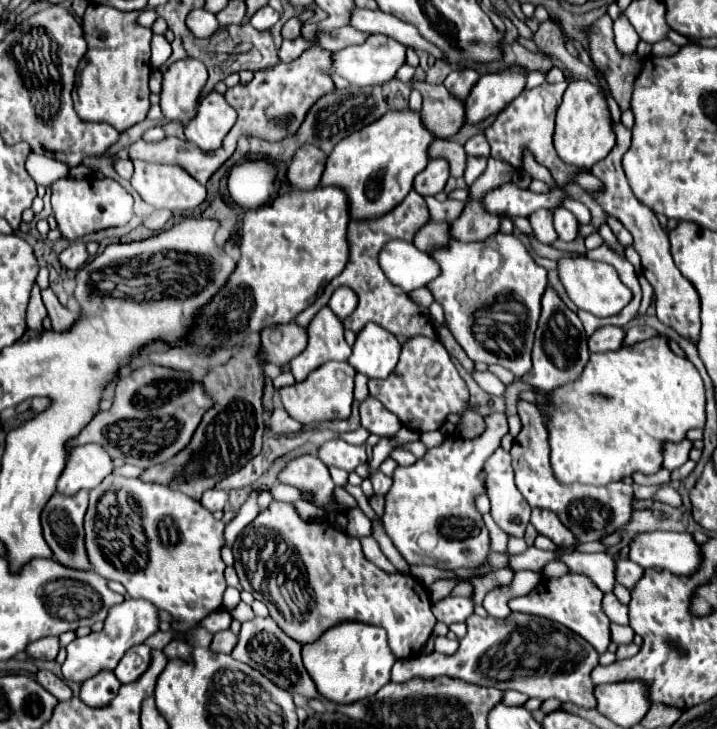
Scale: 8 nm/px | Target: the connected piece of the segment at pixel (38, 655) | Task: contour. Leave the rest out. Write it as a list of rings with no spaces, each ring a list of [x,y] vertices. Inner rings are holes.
[[[44,637],[40,641],[34,641],[32,645],[28,645],[26,653],[32,657],[32,659],[46,659],[46,661],[52,661],[56,659],[60,651],[60,639],[58,637]]]

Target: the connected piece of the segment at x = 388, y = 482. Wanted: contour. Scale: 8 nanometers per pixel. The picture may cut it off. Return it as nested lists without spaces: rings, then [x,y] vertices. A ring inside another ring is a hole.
[[[375,474],[371,477],[371,483],[375,495],[385,496],[390,490],[393,480],[383,474]]]

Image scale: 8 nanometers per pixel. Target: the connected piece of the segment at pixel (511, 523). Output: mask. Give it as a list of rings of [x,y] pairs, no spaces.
[[[498,449],[484,467],[488,499],[492,503],[492,519],[496,525],[514,537],[524,537],[530,505],[524,501],[522,493],[514,485],[514,471],[510,465],[510,455],[504,449]]]

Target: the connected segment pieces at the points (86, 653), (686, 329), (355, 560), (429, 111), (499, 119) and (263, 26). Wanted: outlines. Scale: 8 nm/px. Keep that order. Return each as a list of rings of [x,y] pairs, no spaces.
[[[124,599],[124,603],[110,609],[110,615],[102,631],[90,633],[88,637],[78,637],[66,647],[68,657],[62,665],[62,675],[68,681],[84,683],[86,679],[98,675],[100,671],[114,671],[118,661],[130,647],[142,645],[156,631],[158,631],[156,607],[144,599]]]
[[[614,125],[614,131],[616,131],[614,149],[608,153],[608,157],[604,157],[602,161],[598,161],[592,167],[592,175],[596,175],[604,183],[604,191],[594,193],[594,199],[600,201],[600,205],[604,207],[604,211],[608,215],[616,217],[632,233],[634,249],[638,251],[638,255],[642,259],[644,277],[654,287],[656,317],[664,325],[672,327],[680,337],[690,339],[692,343],[698,343],[698,339],[700,339],[700,297],[698,297],[696,289],[692,287],[692,283],[676,269],[672,255],[670,255],[670,241],[668,241],[666,229],[658,223],[656,215],[648,207],[644,207],[644,205],[640,205],[640,201],[636,201],[636,197],[628,185],[628,179],[622,169],[622,155],[630,147],[632,131],[626,129],[624,125]]]
[[[272,501],[268,509],[264,509],[248,525],[246,531],[250,533],[252,529],[258,527],[280,533],[284,541],[290,543],[298,555],[306,557],[306,575],[310,583],[308,589],[312,595],[310,613],[306,615],[308,619],[289,621],[274,604],[270,602],[268,606],[271,618],[288,637],[292,637],[300,645],[308,645],[320,639],[320,633],[328,631],[334,625],[340,625],[342,621],[358,621],[358,623],[384,627],[388,633],[388,645],[398,659],[406,659],[422,651],[426,639],[432,633],[436,619],[430,611],[432,605],[430,595],[426,587],[422,589],[418,579],[414,579],[412,575],[402,575],[398,571],[396,573],[382,571],[364,557],[362,545],[356,537],[346,535],[334,525],[330,531],[330,525],[326,521],[316,521],[316,523],[304,521],[292,503]]]
[[[412,79],[412,87],[418,89],[424,97],[420,115],[424,117],[428,129],[440,139],[456,135],[466,123],[464,101],[450,95],[444,85],[430,85],[426,81]]]
[[[546,83],[534,89],[524,89],[520,97],[516,97],[502,113],[496,115],[494,123],[488,125],[484,129],[484,135],[490,143],[490,155],[498,161],[506,161],[510,163],[514,169],[522,169],[522,157],[524,157],[524,149],[528,149],[534,159],[548,167],[548,171],[552,173],[554,181],[558,183],[558,187],[564,187],[568,183],[574,183],[574,177],[578,173],[590,171],[590,169],[574,169],[572,165],[566,165],[554,149],[552,143],[552,135],[554,135],[554,117],[556,111],[562,103],[562,95],[566,91],[566,83]]]
[[[264,7],[264,9],[258,9],[252,15],[250,25],[254,29],[258,29],[258,31],[268,31],[268,29],[272,29],[278,23],[278,19],[280,19],[280,13],[278,11],[274,11],[272,7]]]

